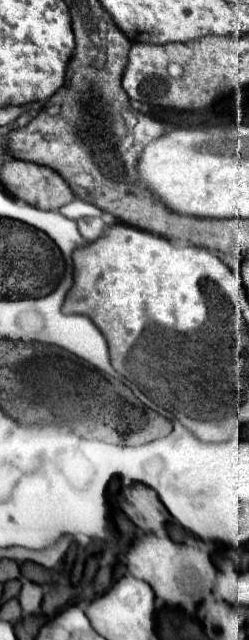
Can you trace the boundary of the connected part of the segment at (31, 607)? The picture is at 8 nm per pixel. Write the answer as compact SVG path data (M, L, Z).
M23 579L23 587L21 587L21 593L19 593L19 603L23 607L23 613L25 615L39 613L41 599L43 599L41 585L37 585L37 583L29 581L29 579Z

